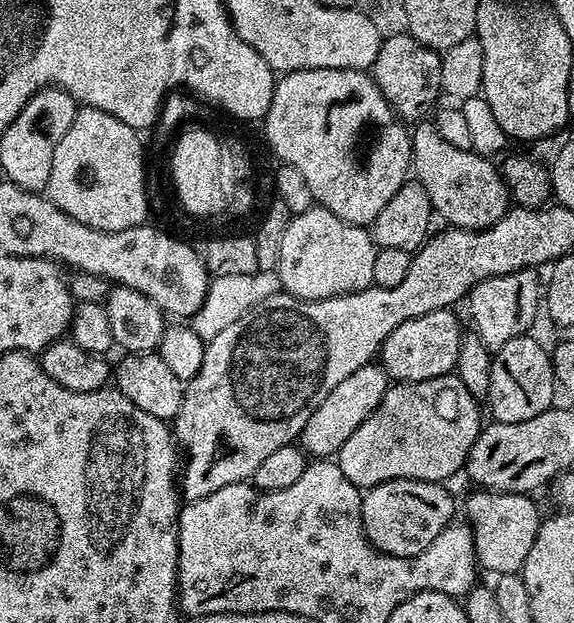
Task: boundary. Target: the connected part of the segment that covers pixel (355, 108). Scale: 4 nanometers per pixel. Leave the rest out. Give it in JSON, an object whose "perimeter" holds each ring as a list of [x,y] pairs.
{"perimeter":[[[307,69],[306,71],[291,71],[282,74],[276,80],[271,97],[271,105],[267,109],[263,120],[265,126],[265,139],[269,142],[269,147],[281,158],[280,162],[287,167],[299,169],[303,173],[307,186],[311,188],[314,200],[320,206],[326,207],[335,217],[343,221],[353,223],[356,227],[372,225],[375,217],[379,217],[379,209],[399,193],[399,189],[410,178],[411,160],[413,157],[413,145],[411,142],[411,131],[406,124],[397,118],[396,113],[391,109],[391,105],[383,97],[383,93],[377,88],[377,83],[373,80],[372,74],[364,71],[348,71],[347,69]]]}

